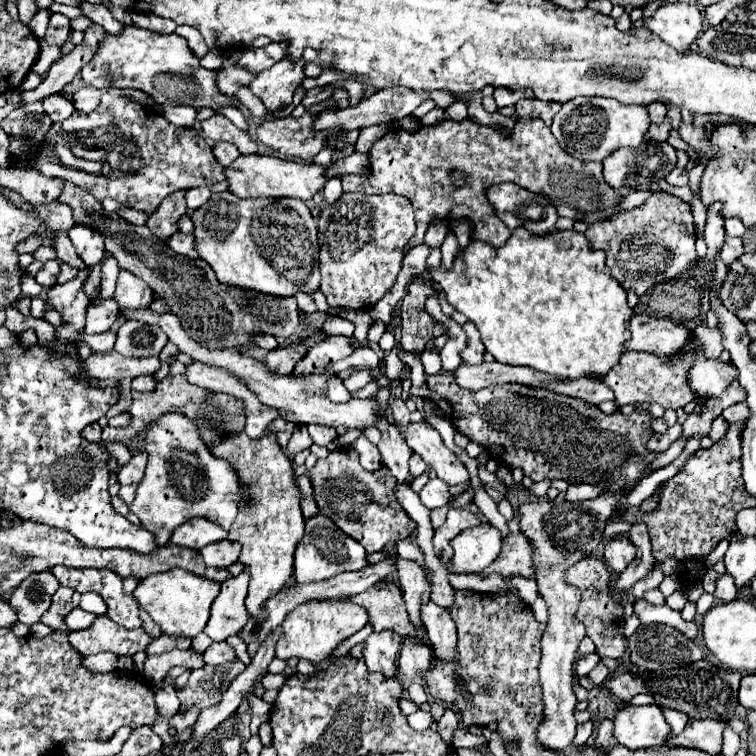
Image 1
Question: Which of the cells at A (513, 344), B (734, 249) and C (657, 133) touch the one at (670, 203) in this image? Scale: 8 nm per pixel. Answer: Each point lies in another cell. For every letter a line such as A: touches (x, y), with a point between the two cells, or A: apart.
A: touches (605, 262)
B: apart
C: apart

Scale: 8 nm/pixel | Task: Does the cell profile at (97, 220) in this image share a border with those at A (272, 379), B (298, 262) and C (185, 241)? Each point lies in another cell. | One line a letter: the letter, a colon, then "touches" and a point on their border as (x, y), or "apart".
A: touches (197, 341)
B: touches (239, 287)
C: touches (179, 253)

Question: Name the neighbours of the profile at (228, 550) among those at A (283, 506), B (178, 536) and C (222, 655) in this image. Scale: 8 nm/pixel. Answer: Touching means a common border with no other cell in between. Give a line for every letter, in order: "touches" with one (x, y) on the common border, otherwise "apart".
A: touches (236, 543)
B: touches (213, 543)
C: apart

